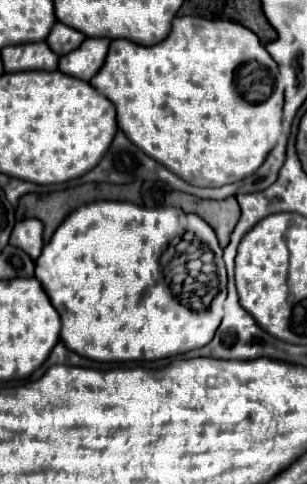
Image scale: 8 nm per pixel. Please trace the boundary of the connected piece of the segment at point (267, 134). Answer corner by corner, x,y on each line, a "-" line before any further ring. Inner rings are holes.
175,17
171,33
153,47
143,47
129,39
113,39
105,65
91,79
91,85
113,103
117,125
133,145
197,187
221,187
253,175
281,133
283,81
279,79
277,63
253,31
233,21

